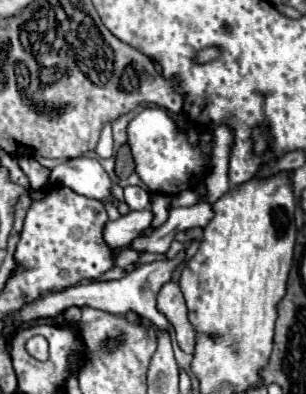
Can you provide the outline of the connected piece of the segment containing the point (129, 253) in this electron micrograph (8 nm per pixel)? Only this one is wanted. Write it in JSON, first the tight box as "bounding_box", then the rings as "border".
{"bounding_box":[116,249,138,271],"border":[[[122,249],[118,255],[116,255],[116,265],[118,267],[124,267],[126,271],[132,271],[134,269],[134,263],[138,259],[138,251],[132,251],[132,249]]]}

